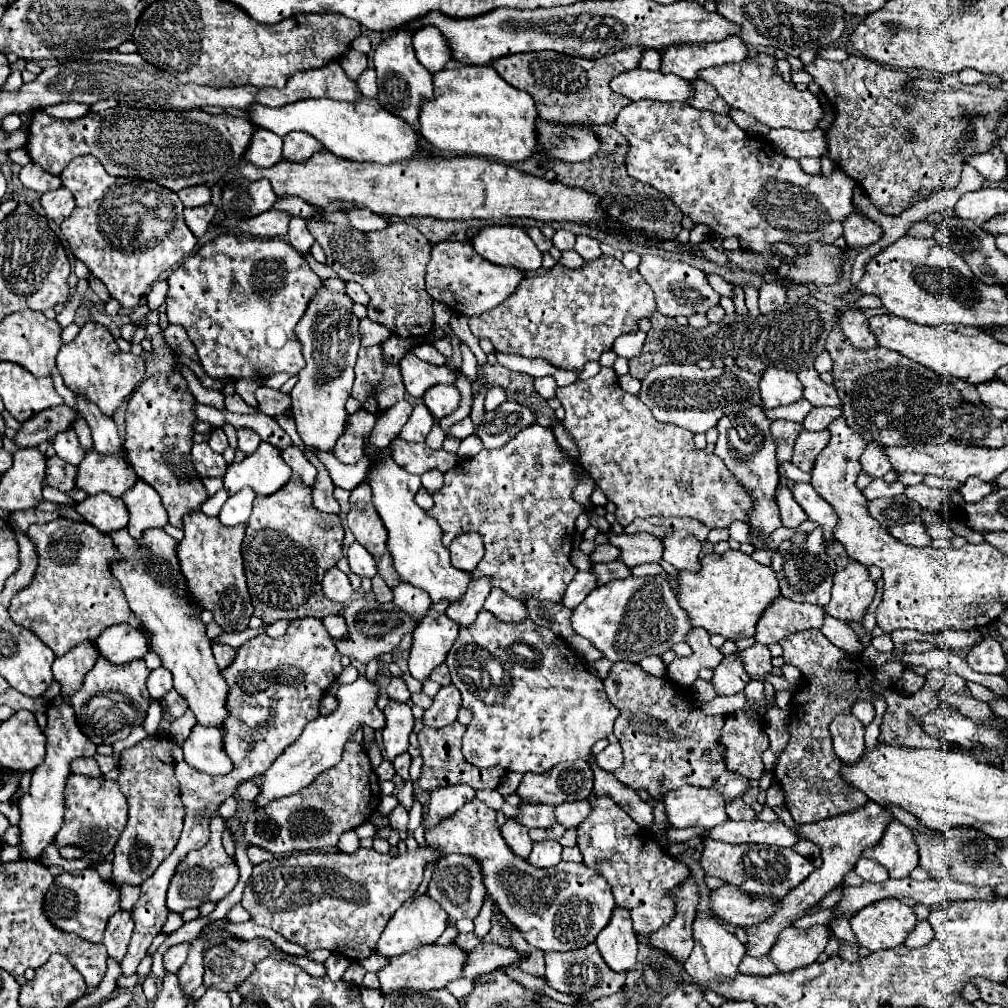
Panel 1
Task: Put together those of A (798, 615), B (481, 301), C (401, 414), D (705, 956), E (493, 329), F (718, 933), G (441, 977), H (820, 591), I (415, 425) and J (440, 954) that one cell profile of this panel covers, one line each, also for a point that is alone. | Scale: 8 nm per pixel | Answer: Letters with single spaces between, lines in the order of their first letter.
A
B
C
D F
E
G J
H
I

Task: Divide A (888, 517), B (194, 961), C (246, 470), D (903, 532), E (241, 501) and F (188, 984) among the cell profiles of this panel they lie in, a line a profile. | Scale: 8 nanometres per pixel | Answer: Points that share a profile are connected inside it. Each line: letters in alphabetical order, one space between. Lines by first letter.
A
B F
C
D
E

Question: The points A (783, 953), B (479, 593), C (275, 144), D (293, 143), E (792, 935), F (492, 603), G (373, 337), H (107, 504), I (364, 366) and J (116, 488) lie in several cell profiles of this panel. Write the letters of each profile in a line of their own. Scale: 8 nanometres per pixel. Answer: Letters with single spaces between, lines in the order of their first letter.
A E
B
C
D
F
G
H
I
J

